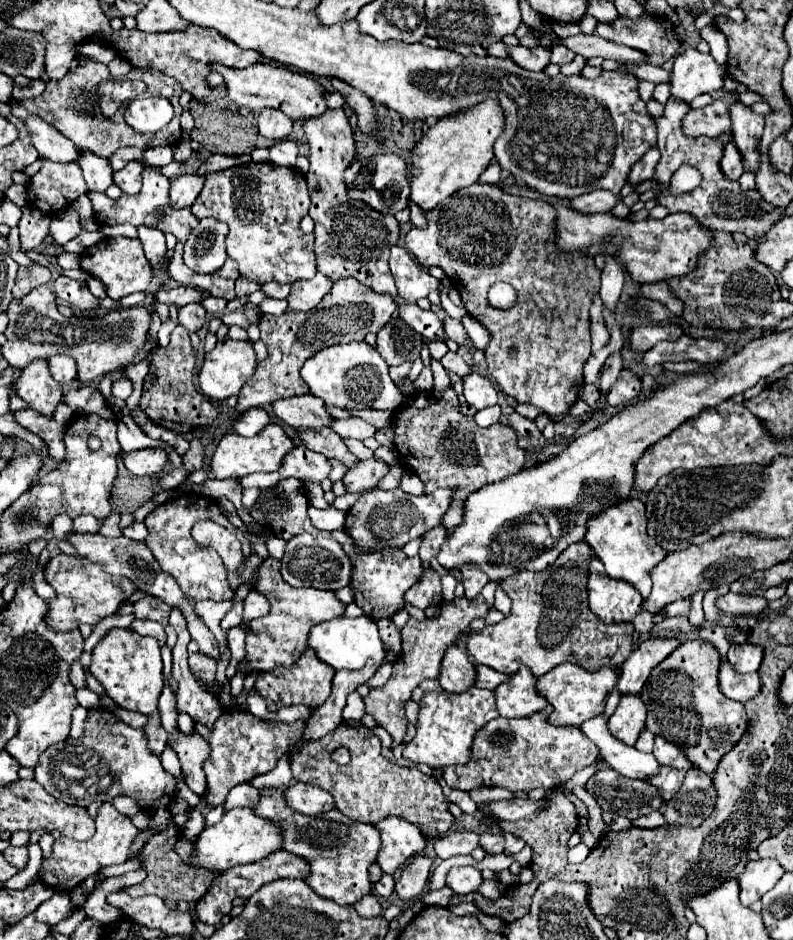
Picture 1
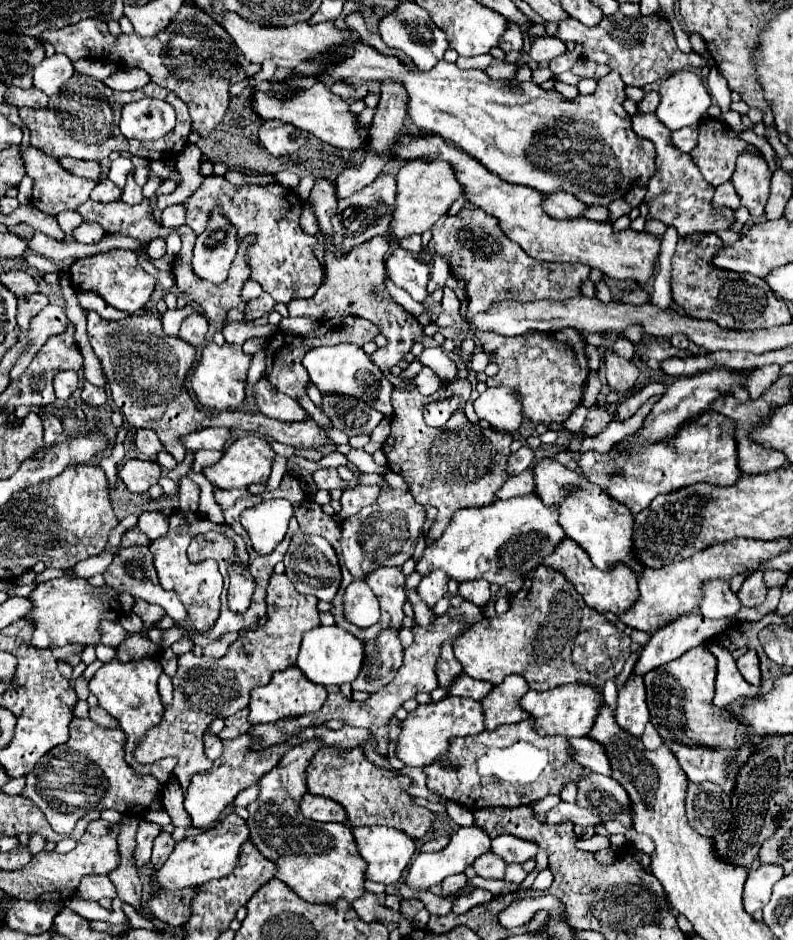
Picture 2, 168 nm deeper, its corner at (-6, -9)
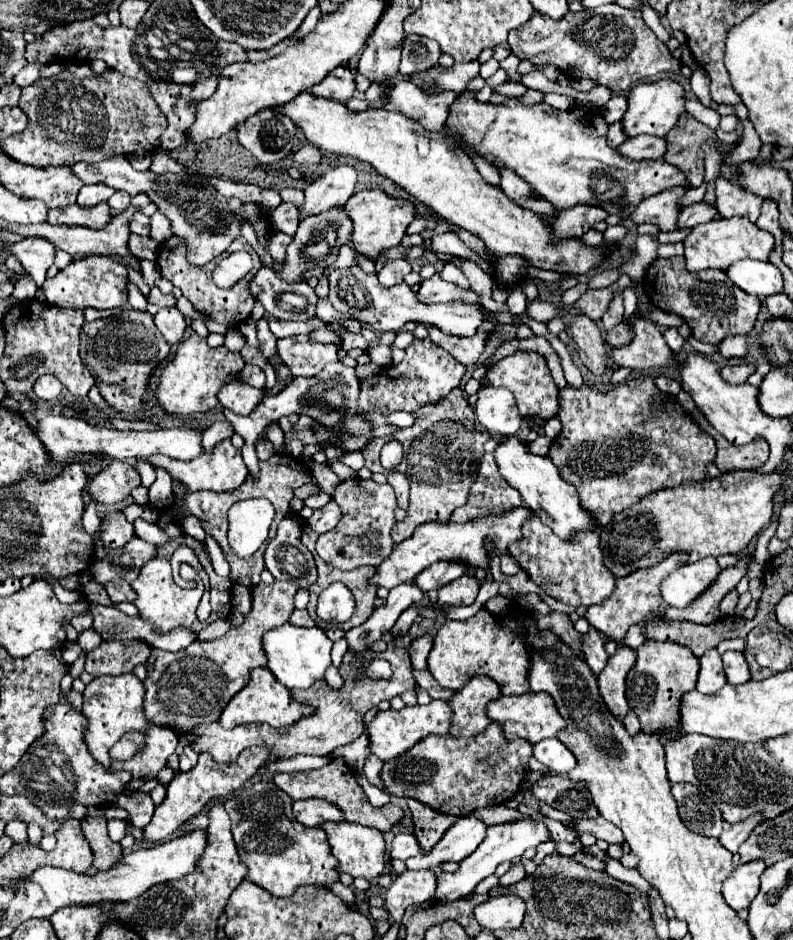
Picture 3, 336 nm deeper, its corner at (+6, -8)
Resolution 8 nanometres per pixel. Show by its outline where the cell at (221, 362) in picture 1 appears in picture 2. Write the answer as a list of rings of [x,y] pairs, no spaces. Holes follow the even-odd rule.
[[[210,342],[202,350],[202,358],[192,372],[192,392],[196,400],[202,406],[218,412],[240,408],[246,398],[246,376],[248,376],[250,362],[252,362],[252,356],[244,354],[238,344],[226,342],[224,346],[216,346],[214,342]]]

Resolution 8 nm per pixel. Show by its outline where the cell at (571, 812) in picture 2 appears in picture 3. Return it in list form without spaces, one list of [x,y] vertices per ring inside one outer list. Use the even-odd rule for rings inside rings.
[[[596,817],[596,819],[574,819],[572,825],[576,827],[578,833],[592,833],[596,839],[606,839],[608,843],[624,843],[624,835],[622,831],[612,825],[610,821],[606,821],[604,817]]]

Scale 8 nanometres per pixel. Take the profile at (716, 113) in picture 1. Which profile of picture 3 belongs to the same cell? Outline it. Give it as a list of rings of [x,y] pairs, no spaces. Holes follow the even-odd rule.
[[[638,135],[632,139],[626,139],[618,151],[630,159],[662,159],[666,155],[666,139],[654,137],[654,135]]]

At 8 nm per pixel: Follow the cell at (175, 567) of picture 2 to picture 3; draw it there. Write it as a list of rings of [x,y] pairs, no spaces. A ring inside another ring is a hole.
[[[190,535],[172,537],[170,543],[164,543],[162,547],[158,547],[156,557],[150,559],[150,561],[142,567],[140,577],[132,583],[132,589],[134,589],[136,595],[138,595],[138,599],[134,601],[134,605],[138,607],[140,617],[142,617],[144,621],[148,621],[150,625],[154,625],[158,633],[172,631],[174,627],[184,627],[184,629],[190,629],[192,633],[198,633],[200,629],[204,629],[204,627],[208,625],[208,623],[198,621],[198,617],[196,617],[196,607],[198,607],[198,603],[200,603],[200,599],[202,599],[202,593],[204,593],[204,585],[202,585],[198,573],[196,573],[192,567],[188,567],[188,577],[186,577],[186,579],[194,579],[194,581],[198,583],[194,589],[182,589],[182,587],[178,587],[178,585],[174,583],[174,579],[172,579],[170,555],[172,555],[172,551],[174,551],[176,547],[184,545],[186,539],[192,539],[192,537],[190,537]]]

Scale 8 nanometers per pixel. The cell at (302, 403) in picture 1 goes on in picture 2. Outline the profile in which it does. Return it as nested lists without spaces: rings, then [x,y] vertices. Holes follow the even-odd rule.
[[[260,378],[252,390],[254,390],[256,406],[264,416],[270,416],[270,418],[282,420],[282,422],[308,420],[308,414],[300,408],[300,404],[294,398],[278,392],[266,378]]]

